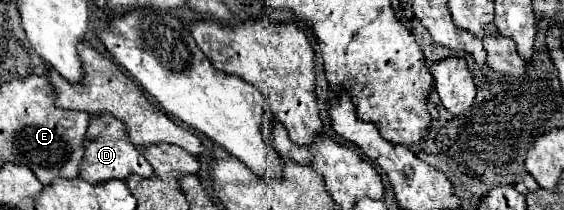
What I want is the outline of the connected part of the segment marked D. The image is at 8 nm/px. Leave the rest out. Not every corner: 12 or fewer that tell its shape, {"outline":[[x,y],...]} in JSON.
{"outline":[[112,114],[90,116],[80,178],[92,184],[152,168]]}

